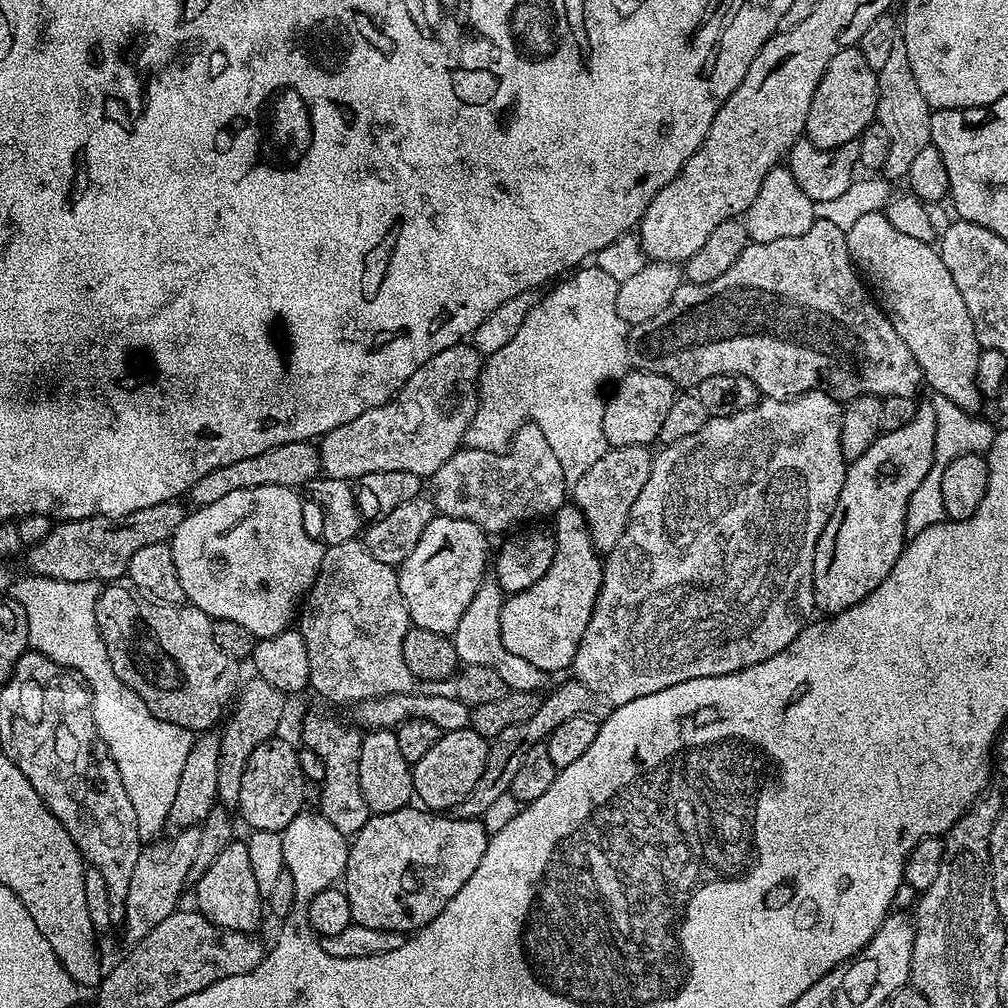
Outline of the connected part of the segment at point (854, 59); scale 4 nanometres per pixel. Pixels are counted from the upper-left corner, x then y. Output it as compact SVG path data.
M859 47L838 50L838 54L830 58L818 82L818 90L814 90L814 98L810 98L810 114L806 114L804 127L807 140L819 148L833 148L859 140L862 130L876 120L879 92L876 78L877 72L866 62Z

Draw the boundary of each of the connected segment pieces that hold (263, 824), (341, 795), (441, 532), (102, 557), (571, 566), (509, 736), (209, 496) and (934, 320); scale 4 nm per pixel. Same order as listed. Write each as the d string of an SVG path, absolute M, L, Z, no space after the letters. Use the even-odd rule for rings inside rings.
M273 738L262 742L250 754L250 762L246 762L246 774L242 774L242 790L238 811L249 825L249 829L261 832L270 830L281 833L284 828L304 808L302 786L305 779L302 766L298 766L298 748L288 740Z
M312 712L304 720L304 729L300 736L303 747L312 748L322 762L326 762L326 778L320 789L319 812L330 818L333 826L338 826L342 834L351 837L360 832L370 815L366 806L366 798L362 798L362 786L358 782L358 758L360 757L361 733L351 723L343 724L336 716L327 716L324 712Z
M433 515L430 526L422 530L418 546L398 566L398 586L406 602L409 621L422 630L434 630L451 636L466 614L466 606L485 583L484 567L489 567L489 537L474 522Z
M179 499L167 500L158 506L146 506L125 516L91 516L53 523L52 532L40 544L31 545L28 552L29 573L66 582L116 582L127 573L130 558L137 550L154 546L154 542L169 543L182 526L186 508Z
M565 506L554 513L555 520L556 549L550 570L546 570L534 586L511 593L505 599L500 615L502 646L506 646L510 654L526 658L526 662L549 674L563 668L571 669L578 642L582 642L590 614L594 614L594 602L600 593L604 573L601 553L592 544L588 519L575 506Z
M569 678L565 684L560 684L556 689L553 687L540 701L538 710L526 722L518 722L518 726L509 726L502 730L488 745L488 757L486 766L482 770L482 778L478 778L478 783L474 785L474 790L454 809L455 819L458 820L480 820L498 797L510 792L510 782L514 782L514 774L518 774L518 766L522 766L522 758L526 758L526 750L530 746L545 743L548 735L554 730L554 726L559 726L561 722L566 722L566 718L589 715L592 707L598 704L597 697L582 681Z
M299 440L286 442L286 446L274 446L270 450L262 450L262 454L254 454L254 458L241 458L239 462L230 462L230 466L222 466L218 470L210 470L206 478L198 478L190 489L193 505L199 506L218 502L218 498L226 494L234 494L234 490L246 490L258 486L286 486L297 490L303 489L311 480L321 475L320 449L315 443Z
M883 211L862 214L862 218L854 222L854 226L846 229L846 235L848 253L852 263L856 265L856 271L860 273L876 303L888 317L890 326L894 326L898 338L902 338L910 354L914 354L923 383L927 387L929 384L935 395L950 398L954 406L962 406L962 410L973 414L979 413L982 397L976 385L976 370L982 349L976 341L966 304L950 276L950 271L946 270L939 251L932 244L918 242L918 238L901 234L894 226L890 226Z

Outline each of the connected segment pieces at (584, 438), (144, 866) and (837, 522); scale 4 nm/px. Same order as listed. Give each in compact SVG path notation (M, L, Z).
M580 266L556 286L553 292L545 291L545 296L537 299L530 314L526 314L526 322L518 326L518 334L514 334L514 338L510 338L502 350L483 361L480 380L478 376L476 413L464 435L464 444L469 448L498 452L511 441L521 426L531 422L542 430L550 450L554 450L562 466L565 485L571 486L609 450L608 439L602 430L606 389L629 371L630 325L616 309L619 283L605 271L595 266Z
M199 827L182 828L172 835L176 836L169 840L157 838L140 849L124 907L122 931L128 942L146 938L162 918L170 918L170 914L177 911L179 904L176 903L184 892L184 884L189 883L190 866L194 866L194 857L198 855Z
M931 402L919 405L910 422L898 430L881 432L875 442L857 460L847 465L842 494L838 494L838 502L834 506L834 514L826 522L822 534L818 538L818 546L814 550L814 574L812 575L812 593L819 611L824 614L835 614L852 608L862 602L875 588L882 578L894 570L894 562L898 562L904 553L906 543L906 506L910 502L910 494L918 490L918 482L926 478L930 466L934 462L934 406Z

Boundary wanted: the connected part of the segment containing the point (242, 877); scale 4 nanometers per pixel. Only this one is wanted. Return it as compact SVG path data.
M233 839L232 843L226 846L226 850L222 850L222 854L218 854L218 858L214 858L214 862L210 862L210 870L206 870L206 874L202 874L202 878L195 881L194 888L196 888L195 907L210 923L217 924L218 927L226 930L255 933L255 928L260 924L262 897L258 890L258 882L254 882L254 870L250 866L248 846L243 839Z

